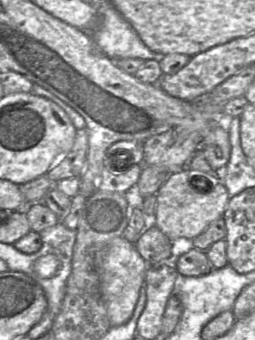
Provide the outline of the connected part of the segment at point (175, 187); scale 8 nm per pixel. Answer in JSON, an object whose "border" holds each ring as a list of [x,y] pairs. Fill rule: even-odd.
{"border":[[[188,167],[171,173],[156,193],[156,212],[151,222],[158,227],[170,240],[180,238],[194,239],[201,234],[213,221],[223,217],[230,199],[228,190],[216,176]],[[194,177],[203,177],[210,183],[210,190],[203,192],[194,188],[191,181]]]}

